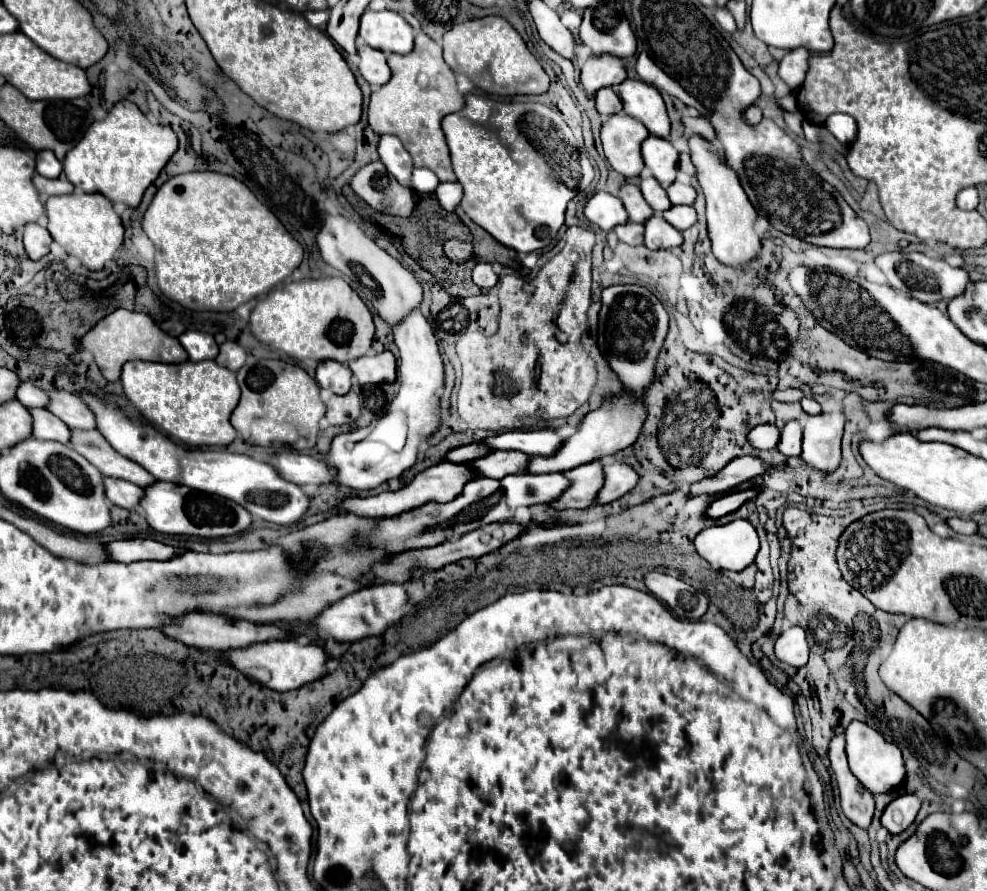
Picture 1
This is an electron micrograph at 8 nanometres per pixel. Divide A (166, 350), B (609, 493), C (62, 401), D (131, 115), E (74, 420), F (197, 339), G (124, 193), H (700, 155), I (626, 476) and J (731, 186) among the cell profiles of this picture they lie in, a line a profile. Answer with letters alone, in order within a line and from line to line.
A
B I
C E
D G
F
H J

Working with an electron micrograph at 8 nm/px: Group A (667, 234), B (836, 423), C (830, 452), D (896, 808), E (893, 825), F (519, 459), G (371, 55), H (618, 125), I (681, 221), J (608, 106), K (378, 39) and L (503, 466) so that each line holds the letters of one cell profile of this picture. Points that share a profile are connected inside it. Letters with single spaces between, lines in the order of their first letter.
A
B C
D E
F L
G
H
I
J
K

